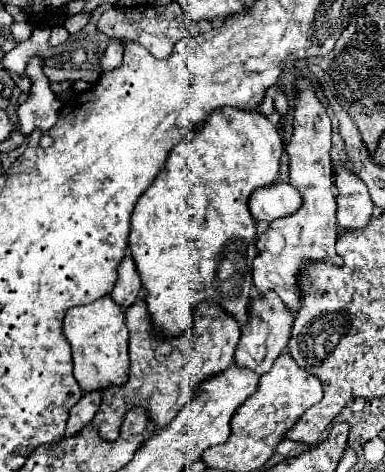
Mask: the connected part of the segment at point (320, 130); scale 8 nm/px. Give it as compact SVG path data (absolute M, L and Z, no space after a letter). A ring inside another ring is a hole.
M301 77L295 81L295 115L293 115L293 135L285 147L289 155L289 183L301 193L303 205L287 217L271 221L269 229L257 239L257 257L253 259L253 285L259 295L273 289L283 303L295 313L301 305L297 289L297 273L307 261L329 261L341 263L335 251L335 241L339 235L337 225L337 201L331 191L331 121L327 109L315 97L309 79Z

